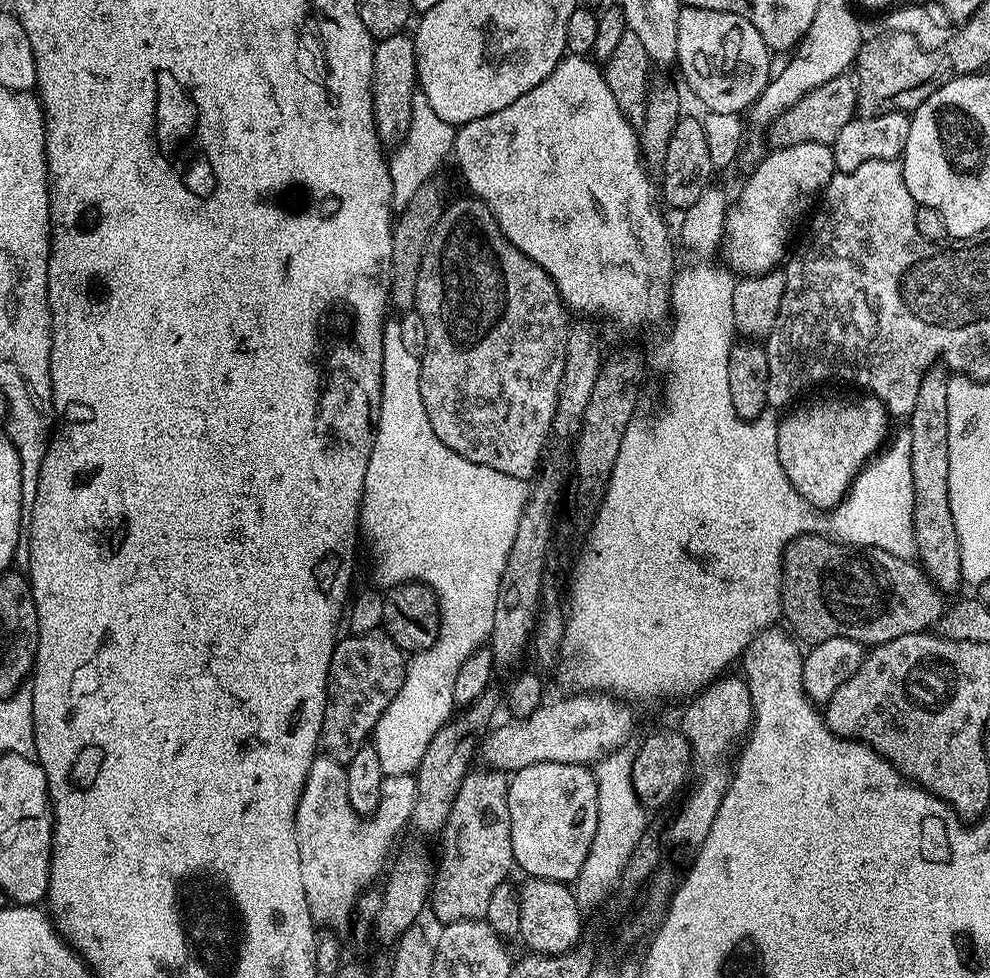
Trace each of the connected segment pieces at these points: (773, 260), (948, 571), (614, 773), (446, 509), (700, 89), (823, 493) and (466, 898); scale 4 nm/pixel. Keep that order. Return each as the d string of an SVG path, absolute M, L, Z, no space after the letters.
M796 143L771 151L729 207L722 245L729 269L742 276L773 271L787 255L794 222L811 211L835 169L831 147L824 143Z
M942 364L928 368L918 388L917 401L908 417L911 434L911 482L915 490L912 506L914 546L922 554L922 566L940 591L951 594L963 583L961 548L952 511L949 508L949 407L947 391L951 380L949 369Z
M628 750L609 752L602 760L595 761L594 771L598 782L598 830L594 830L594 842L590 846L588 862L582 866L581 874L592 876L592 892L600 892L600 884L619 885L620 877L624 875L624 867L631 860L634 850L638 846L641 837L646 834L644 828L644 814L646 808L641 804L638 794L635 792L634 782L631 781L633 753Z
M398 318L389 319L383 326L384 382L380 417L376 419L376 437L366 466L360 527L363 539L364 536L368 539L372 556L376 559L372 576L381 584L377 585L387 590L397 584L419 582L432 588L436 601L440 603L440 629L434 646L415 653L405 663L402 690L394 694L394 702L386 706L370 737L385 776L415 773L422 754L426 754L430 738L434 738L442 725L452 719L454 678L458 678L462 662L489 643L502 570L506 570L506 558L510 554L510 546L514 546L514 534L518 534L518 522L530 491L523 480L462 458L442 443L438 434L434 434L434 426L430 426L430 418L426 418L426 406L422 406L420 357L410 354L402 346L401 329Z
M681 7L678 14L676 64L681 74L684 75L685 82L692 87L693 94L701 100L704 110L718 114L741 115L745 113L756 100L760 99L762 90L772 79L770 49L762 38L762 34L758 34L758 30L754 30L754 26L746 22L746 18L722 10Z
M871 394L856 395L860 396L824 396L821 400L810 401L809 404L797 403L787 413L789 416L780 420L778 426L778 462L782 462L786 478L790 478L794 490L798 490L800 496L821 510L835 508L848 495L860 469L885 447L890 436L890 417L884 403Z
M495 770L476 771L469 771L464 781L460 783L454 810L450 810L450 818L442 833L444 853L440 856L440 868L438 864L430 893L430 912L432 908L433 914L440 919L440 922L478 920L487 917L494 889L509 879L508 871L513 871L514 868L510 842L509 777Z

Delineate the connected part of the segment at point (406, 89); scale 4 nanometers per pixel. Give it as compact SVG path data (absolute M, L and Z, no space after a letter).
M401 34L379 41L375 45L374 74L372 75L372 109L376 119L376 133L381 141L400 142L411 124L412 100L418 91L416 75L416 41Z

